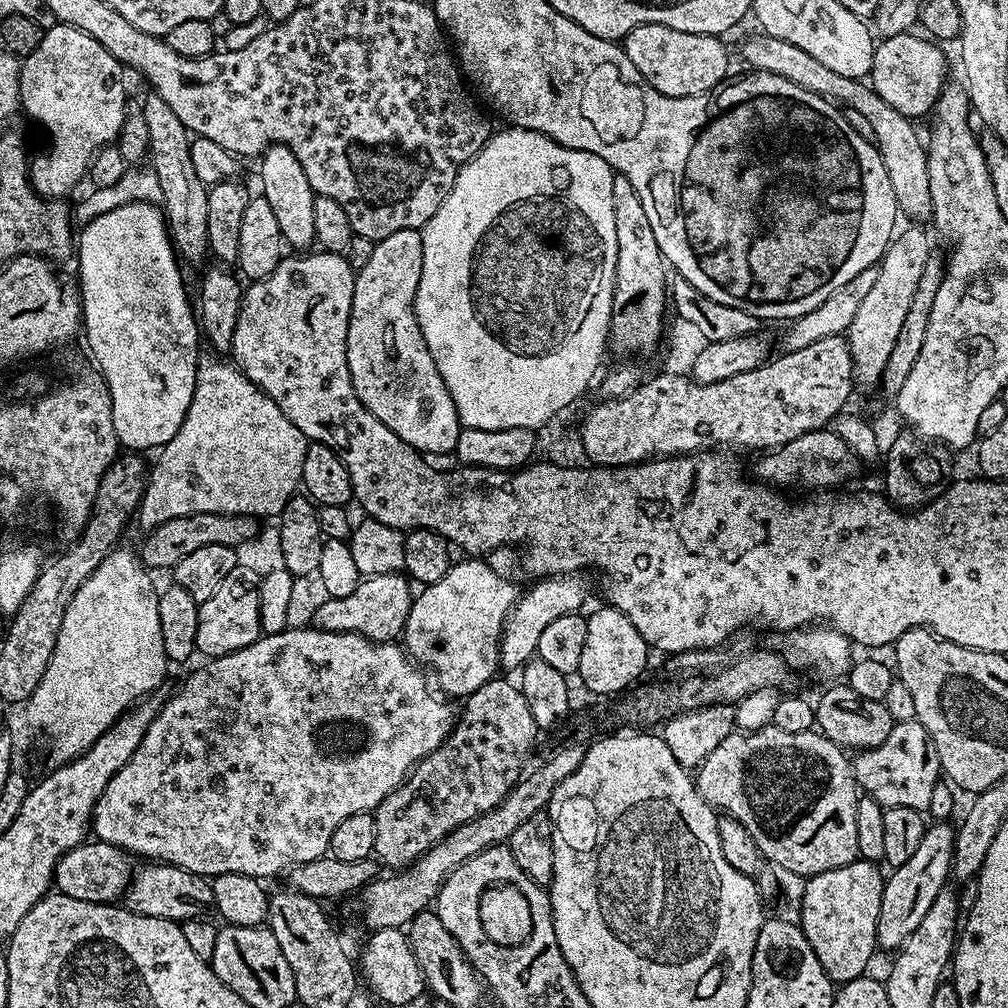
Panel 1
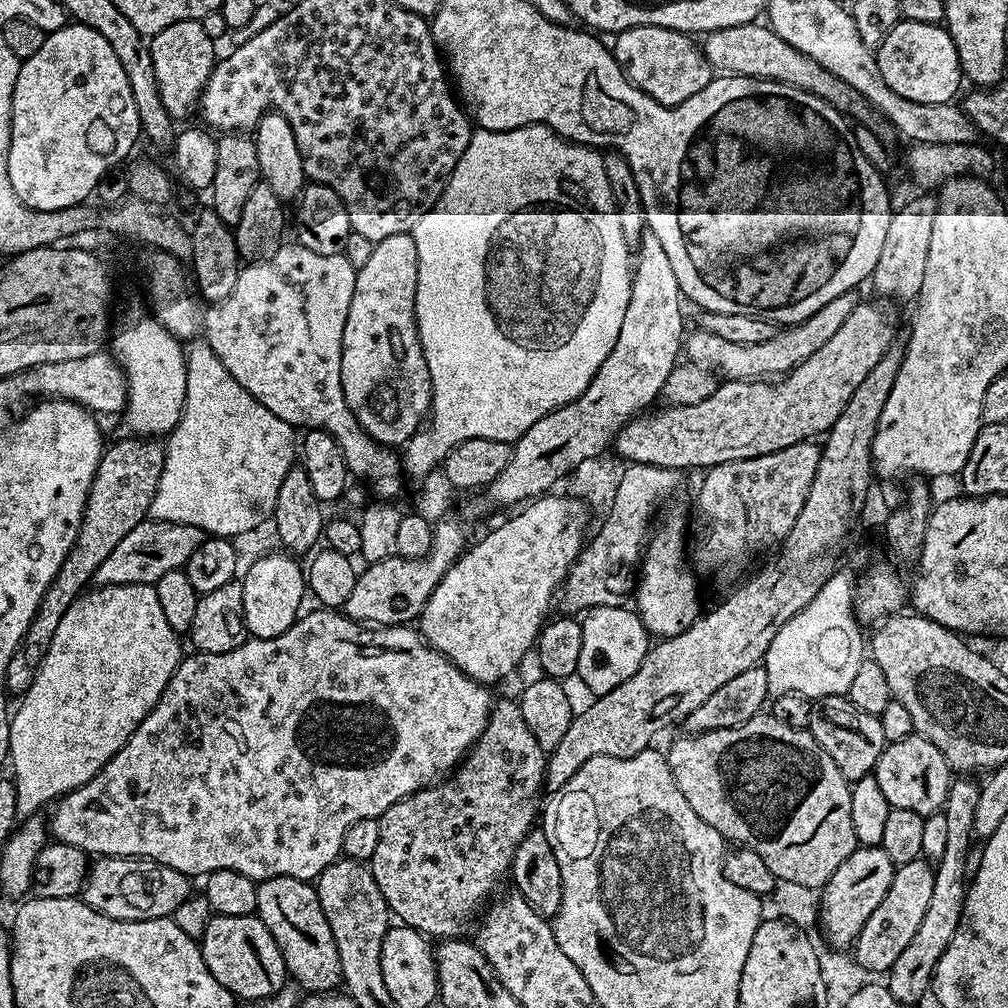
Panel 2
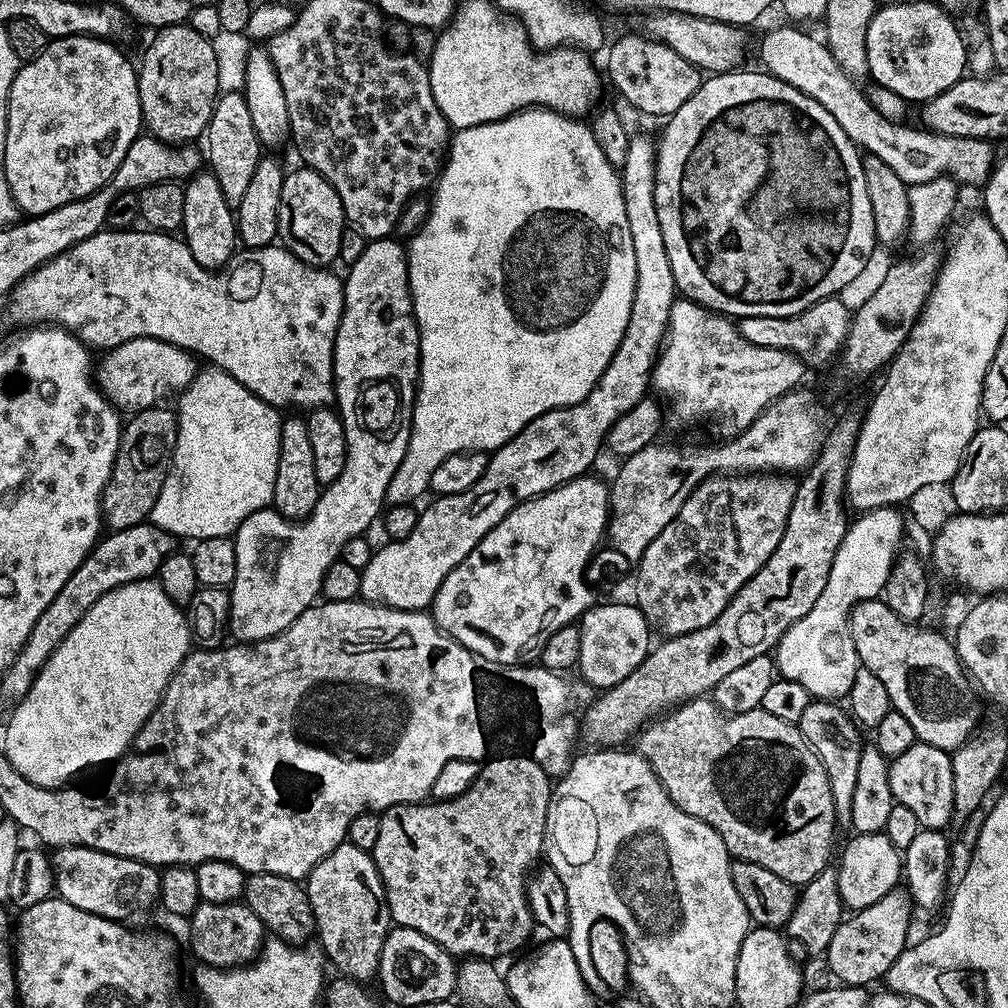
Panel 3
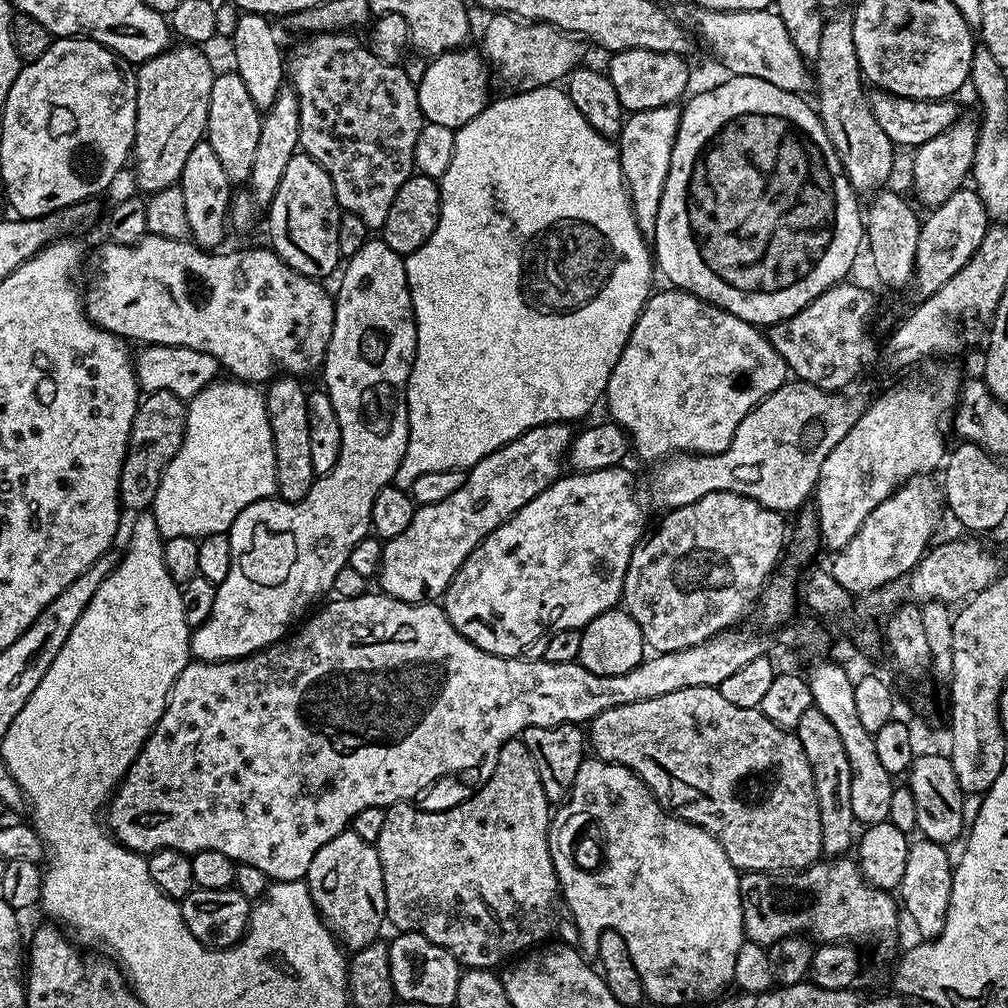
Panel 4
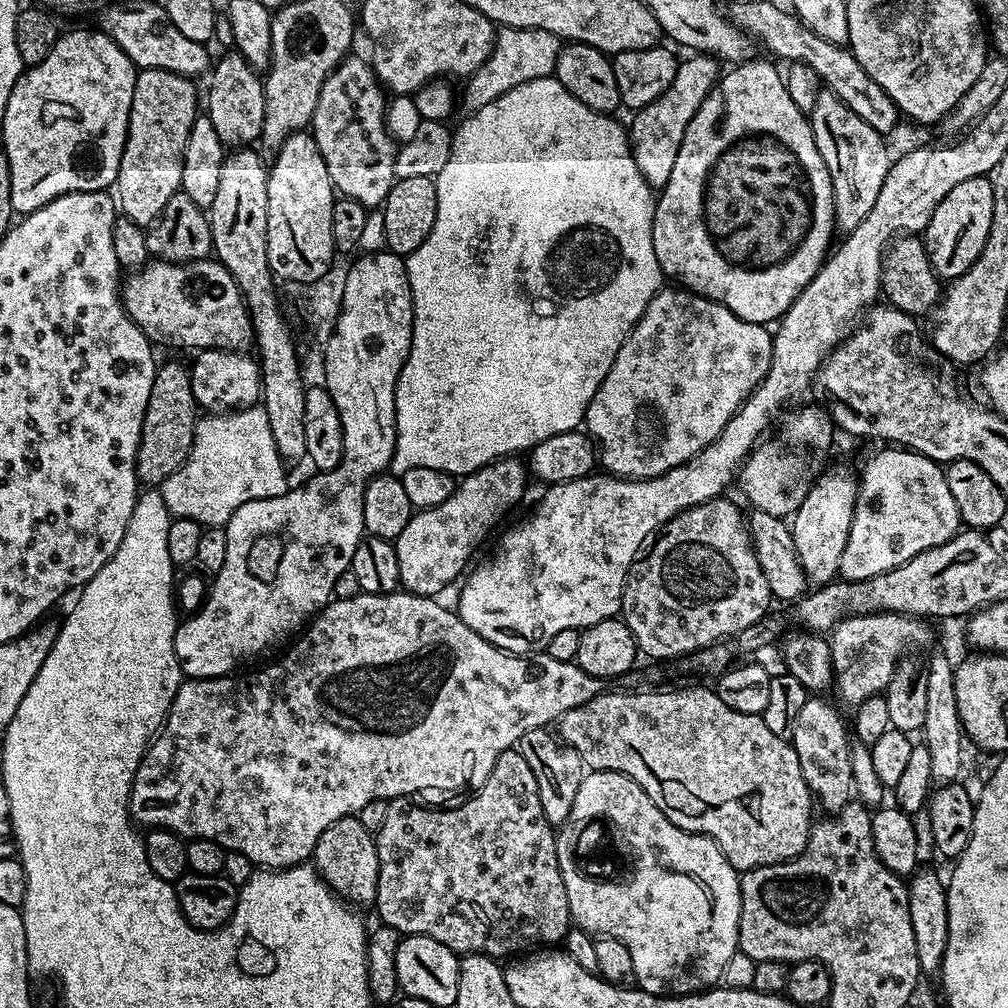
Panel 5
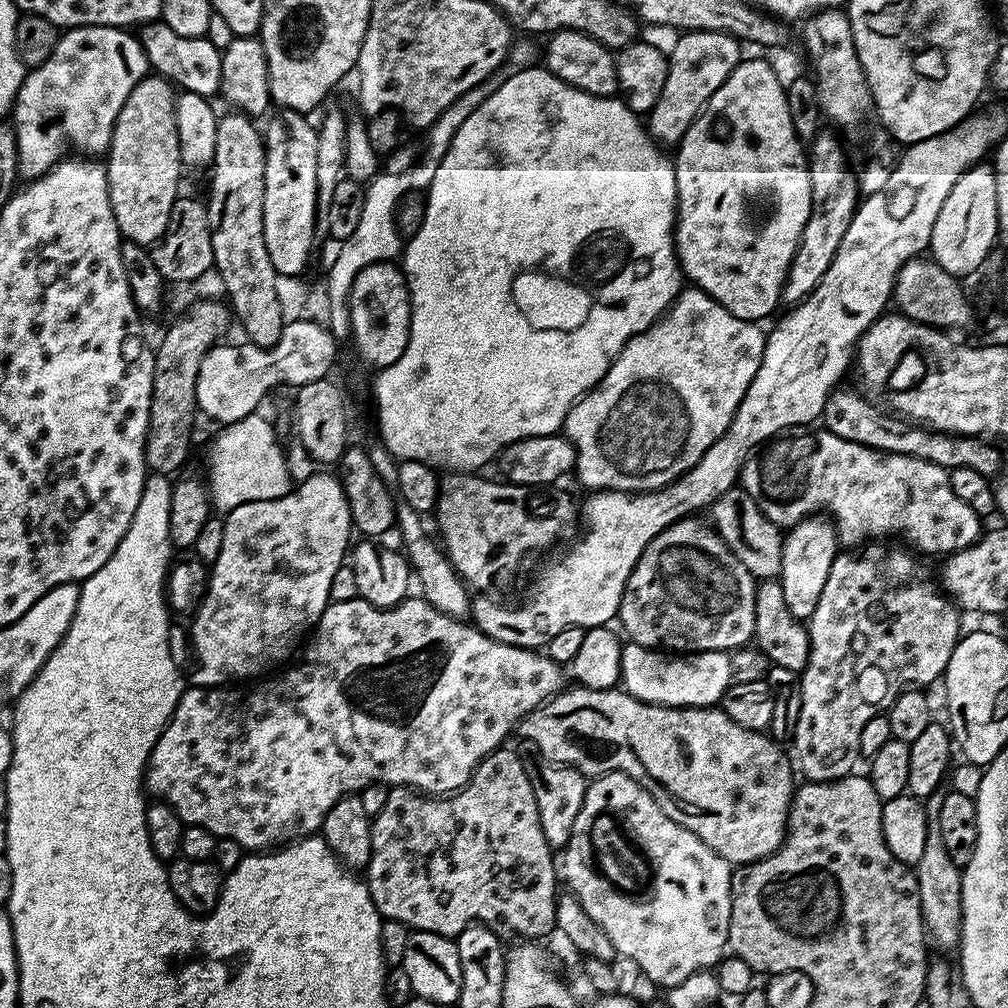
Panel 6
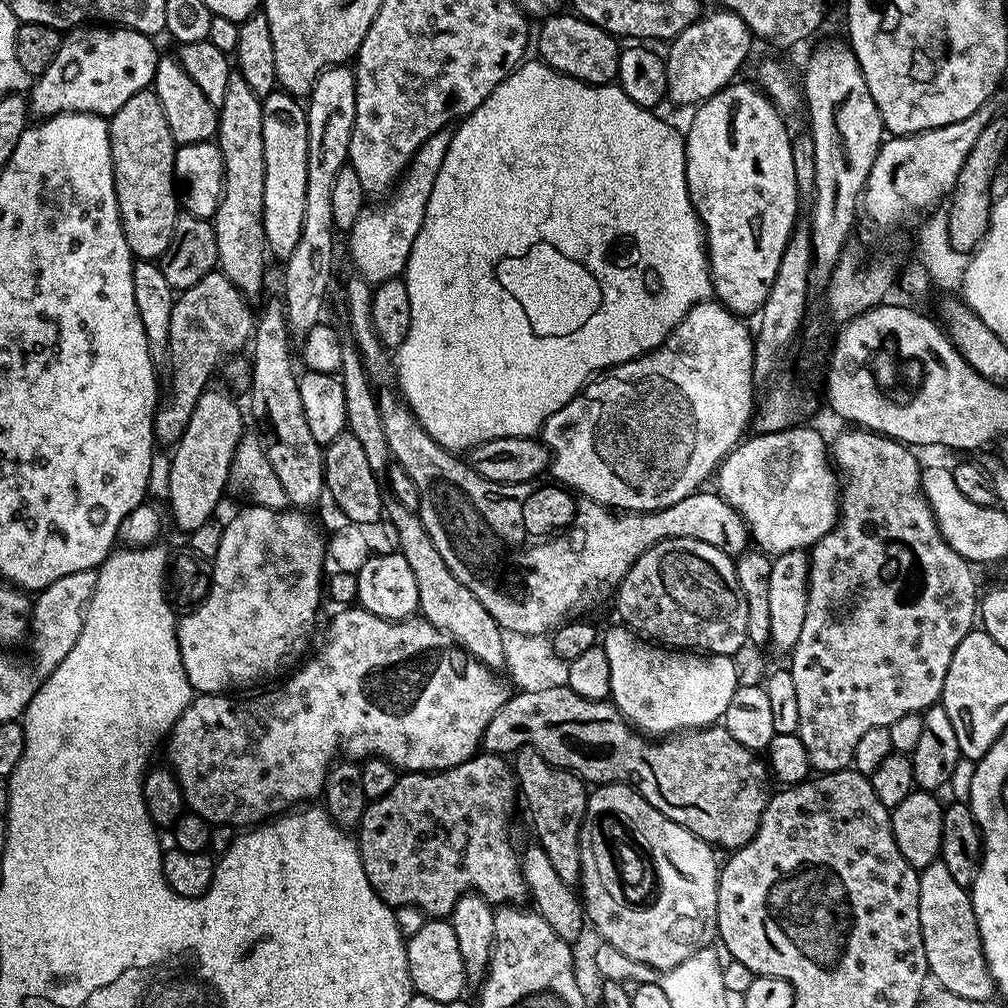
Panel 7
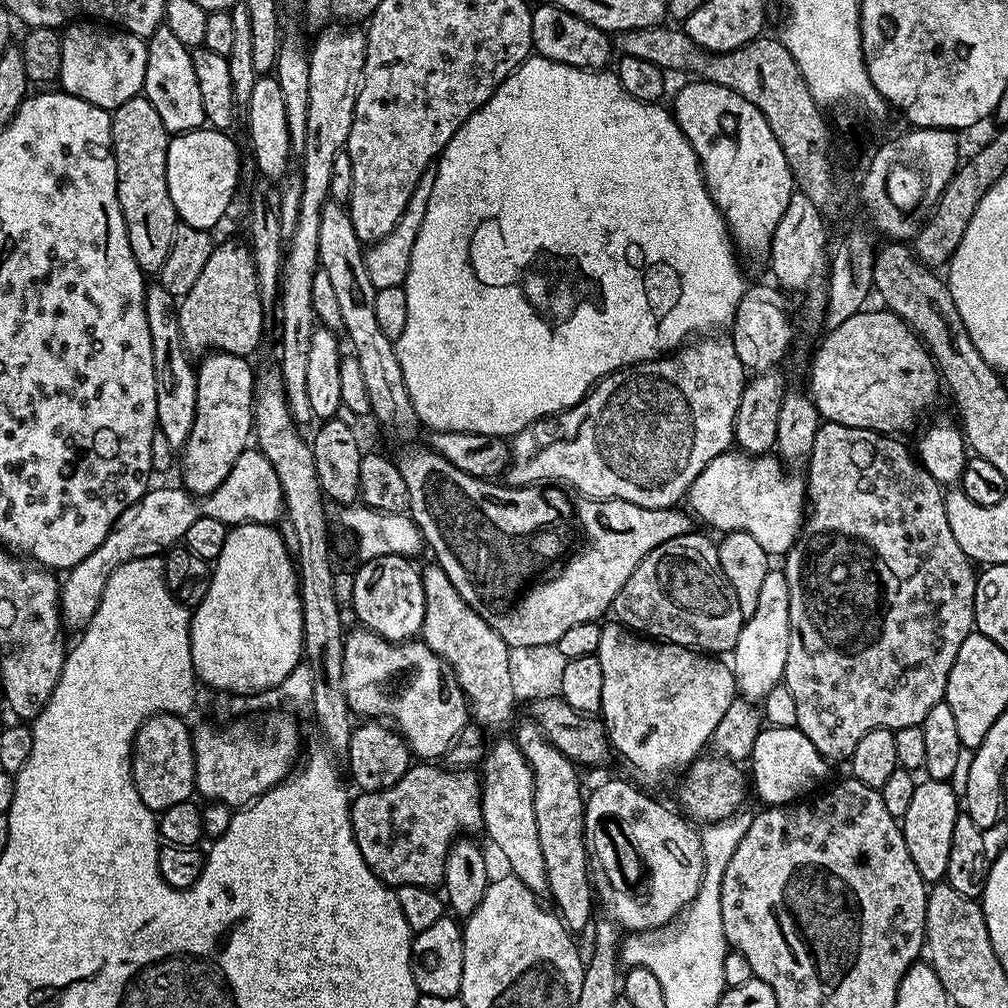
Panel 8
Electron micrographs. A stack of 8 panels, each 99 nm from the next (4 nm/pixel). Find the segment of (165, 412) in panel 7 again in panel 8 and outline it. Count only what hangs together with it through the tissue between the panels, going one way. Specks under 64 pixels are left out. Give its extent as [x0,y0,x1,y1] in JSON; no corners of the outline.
[179,240,266,358]

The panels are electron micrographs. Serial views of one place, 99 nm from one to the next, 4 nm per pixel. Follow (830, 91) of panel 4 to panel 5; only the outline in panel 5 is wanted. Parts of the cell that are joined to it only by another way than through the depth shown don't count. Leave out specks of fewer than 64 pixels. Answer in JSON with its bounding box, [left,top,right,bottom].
[810,90,890,233]

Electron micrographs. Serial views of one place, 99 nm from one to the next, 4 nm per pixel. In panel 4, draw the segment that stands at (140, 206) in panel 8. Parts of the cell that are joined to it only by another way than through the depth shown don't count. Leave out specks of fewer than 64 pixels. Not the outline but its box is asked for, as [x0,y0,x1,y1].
[130,42,217,194]

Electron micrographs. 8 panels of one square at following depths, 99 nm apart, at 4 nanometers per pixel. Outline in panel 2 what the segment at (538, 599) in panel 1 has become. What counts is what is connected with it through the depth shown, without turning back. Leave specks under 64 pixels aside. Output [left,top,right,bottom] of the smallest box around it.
[558,464,682,616]

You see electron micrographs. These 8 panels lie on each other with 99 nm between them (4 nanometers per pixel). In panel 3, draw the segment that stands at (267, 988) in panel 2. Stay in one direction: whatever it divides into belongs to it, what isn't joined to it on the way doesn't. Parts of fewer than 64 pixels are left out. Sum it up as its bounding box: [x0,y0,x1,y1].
[187,902,266,970]

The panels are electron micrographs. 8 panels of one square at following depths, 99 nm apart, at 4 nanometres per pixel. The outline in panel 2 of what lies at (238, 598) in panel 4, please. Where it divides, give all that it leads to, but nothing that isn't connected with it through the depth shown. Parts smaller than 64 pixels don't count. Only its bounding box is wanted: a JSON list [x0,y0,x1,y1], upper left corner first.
[242,232,432,640]

